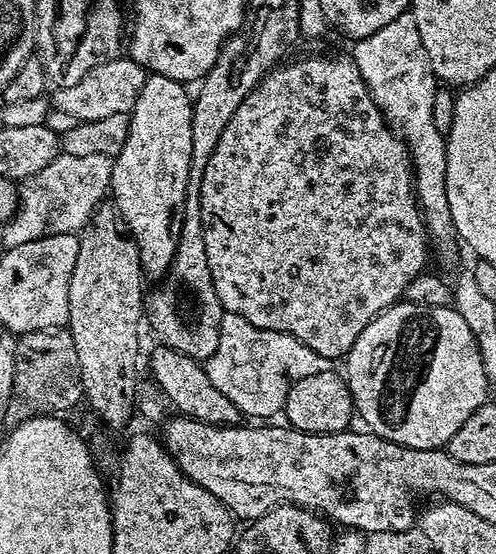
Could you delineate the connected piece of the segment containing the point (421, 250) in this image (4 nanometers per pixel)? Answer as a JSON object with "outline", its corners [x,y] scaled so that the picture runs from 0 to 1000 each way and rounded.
{"outline":[[[710,99],[623,101],[617,108],[589,108],[585,106],[581,112],[569,114],[565,119],[552,123],[548,130],[540,130],[510,157],[506,170],[498,170],[498,177],[490,177],[482,199],[474,199],[474,206],[466,206],[466,220],[458,220],[458,235],[450,235],[450,249],[442,249],[442,264],[433,264],[433,271],[417,292],[417,307],[409,307],[409,321],[405,323],[405,406],[413,417],[409,437],[417,444],[417,480],[425,487],[425,509],[433,509],[433,531],[442,531],[442,545],[456,563],[478,567],[494,574],[498,581],[506,581],[510,588],[526,590],[530,596],[563,597],[571,603],[591,605],[603,617],[611,617],[623,625],[637,639],[651,641],[653,646],[671,648],[679,653],[704,637],[708,625],[716,625],[716,610],[724,610],[724,603],[732,603],[732,596],[740,596],[744,583],[766,563],[778,563],[790,549],[802,547],[815,536],[825,511],[841,498],[847,498],[851,491],[859,489],[863,477],[857,475],[865,469],[869,435],[865,415],[857,408],[857,394],[849,381],[849,370],[841,365],[841,343],[833,336],[833,298],[825,280],[825,264],[794,233],[784,229],[782,217],[768,204],[768,193],[760,190],[752,171],[744,168],[744,155],[732,141],[732,134],[724,130],[724,119],[712,110]]]}

